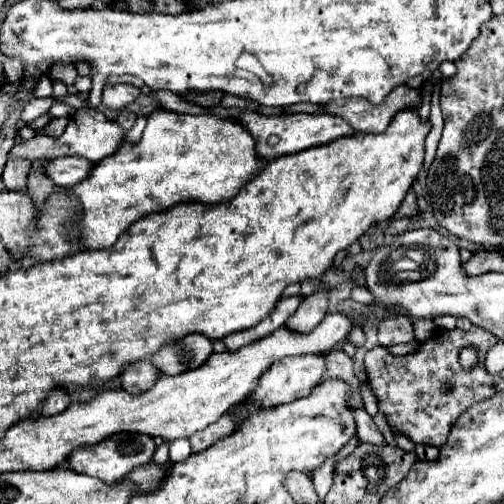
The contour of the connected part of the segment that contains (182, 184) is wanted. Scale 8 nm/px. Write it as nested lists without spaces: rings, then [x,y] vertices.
[[[154,109],[148,115],[148,125],[142,133],[142,139],[136,143],[122,141],[122,145],[110,157],[98,161],[88,177],[74,187],[68,187],[66,193],[70,199],[80,203],[78,221],[70,221],[68,227],[78,231],[78,249],[94,251],[94,249],[110,249],[116,239],[138,219],[148,213],[160,213],[182,201],[202,201],[202,203],[220,203],[230,197],[258,171],[262,171],[266,163],[256,155],[254,141],[250,133],[236,125],[234,119],[220,119],[214,115],[184,115],[168,109]]]

